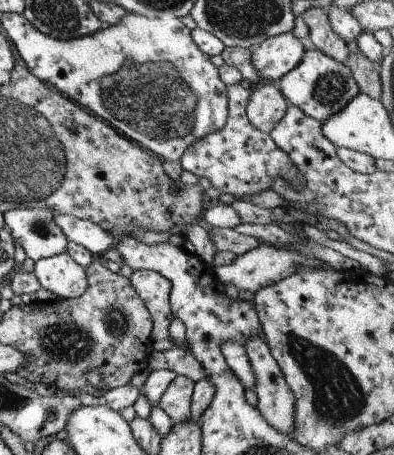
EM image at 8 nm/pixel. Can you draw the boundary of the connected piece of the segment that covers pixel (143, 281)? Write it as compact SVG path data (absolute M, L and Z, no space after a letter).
M133 270L128 274L128 278L151 315L152 350L166 351L174 348L174 343L168 335L168 326L174 319L169 300L170 281L154 270Z

